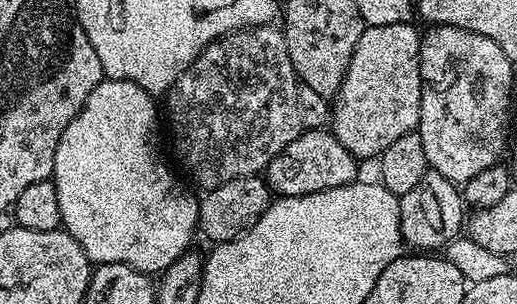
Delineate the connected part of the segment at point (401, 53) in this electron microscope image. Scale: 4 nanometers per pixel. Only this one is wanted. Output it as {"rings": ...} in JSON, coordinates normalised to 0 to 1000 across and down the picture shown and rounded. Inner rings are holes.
{"rings":[[[731,69],[710,86],[700,105],[696,135],[681,174],[673,240],[654,309],[642,329],[642,362],[634,395],[636,428],[644,431],[650,464],[673,490],[694,530],[729,526],[758,464],[781,451],[781,438],[809,428],[812,398],[812,319],[816,316],[816,257],[812,253],[812,102],[793,69]]]}

